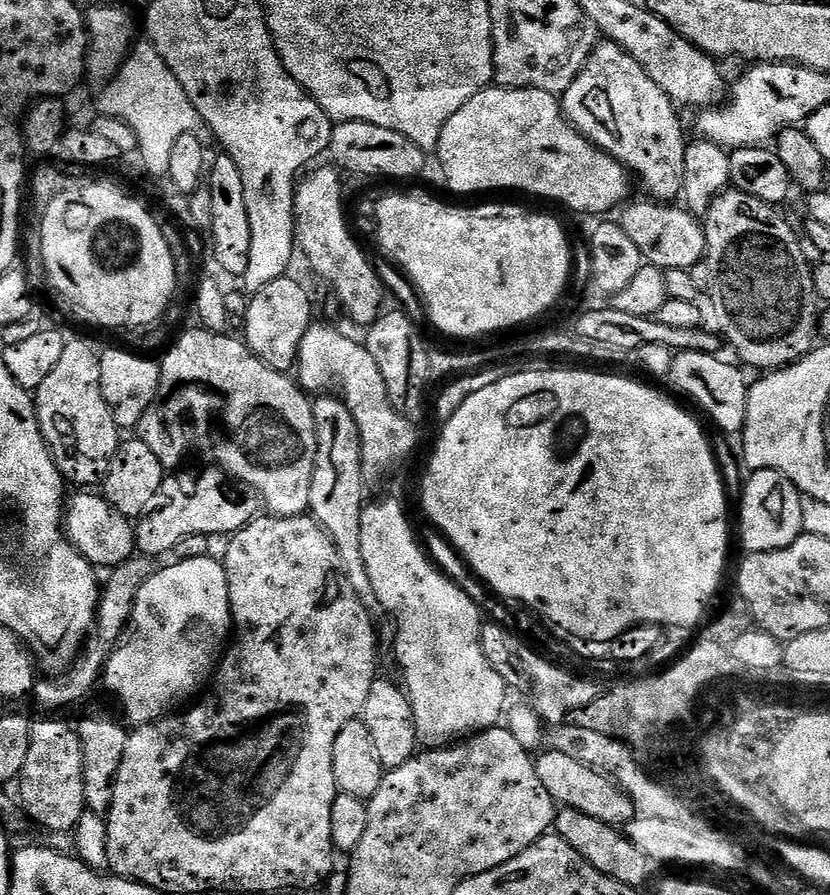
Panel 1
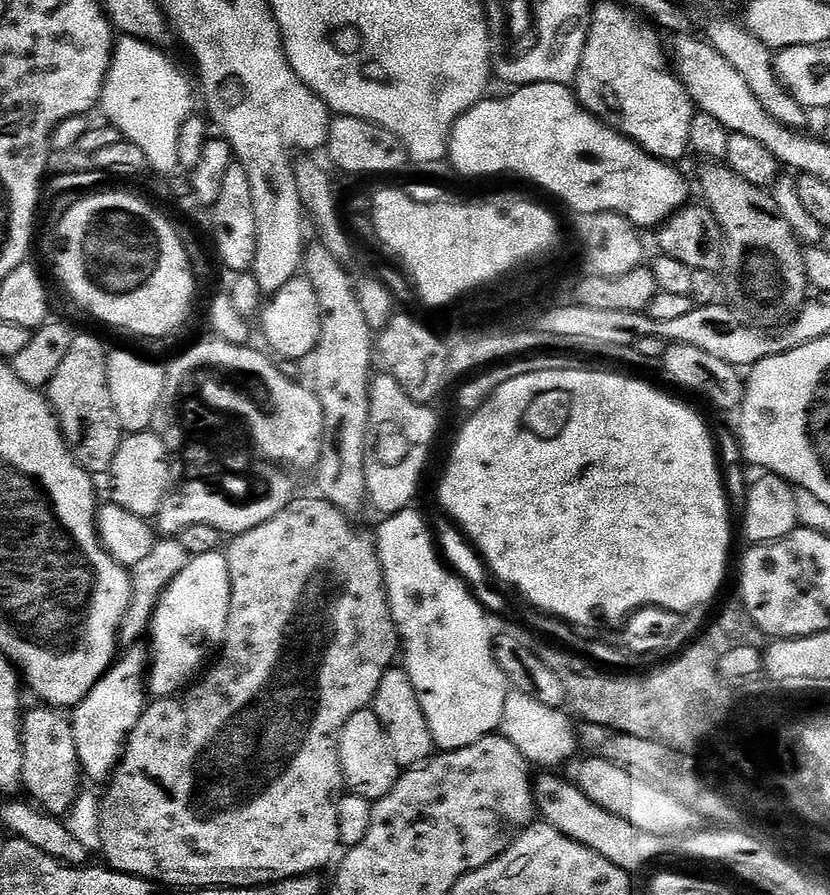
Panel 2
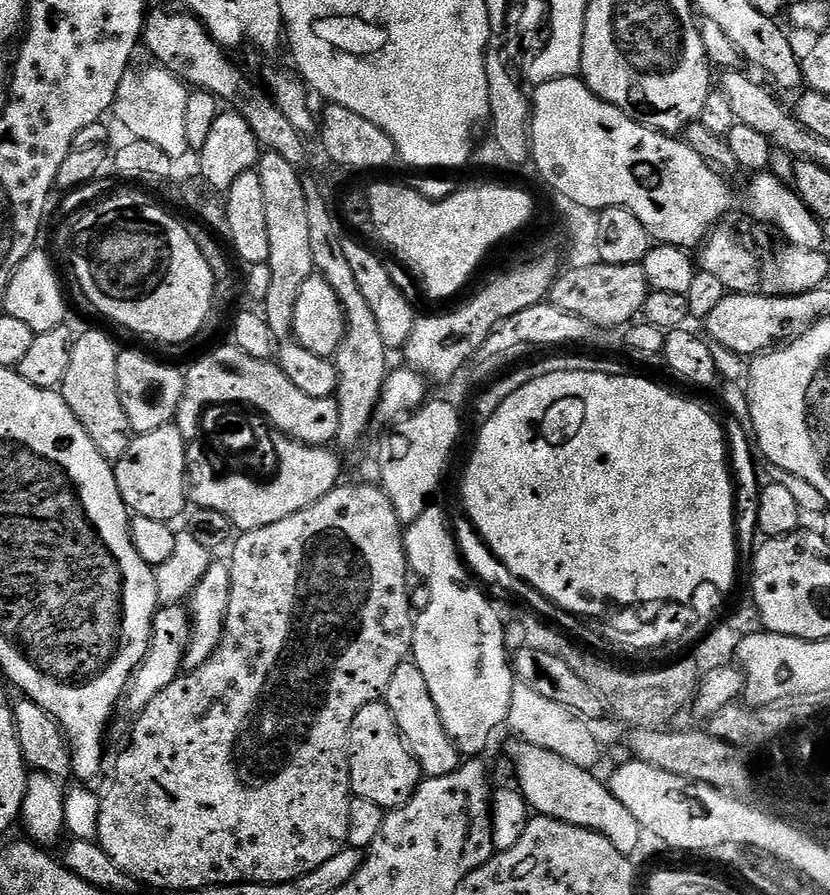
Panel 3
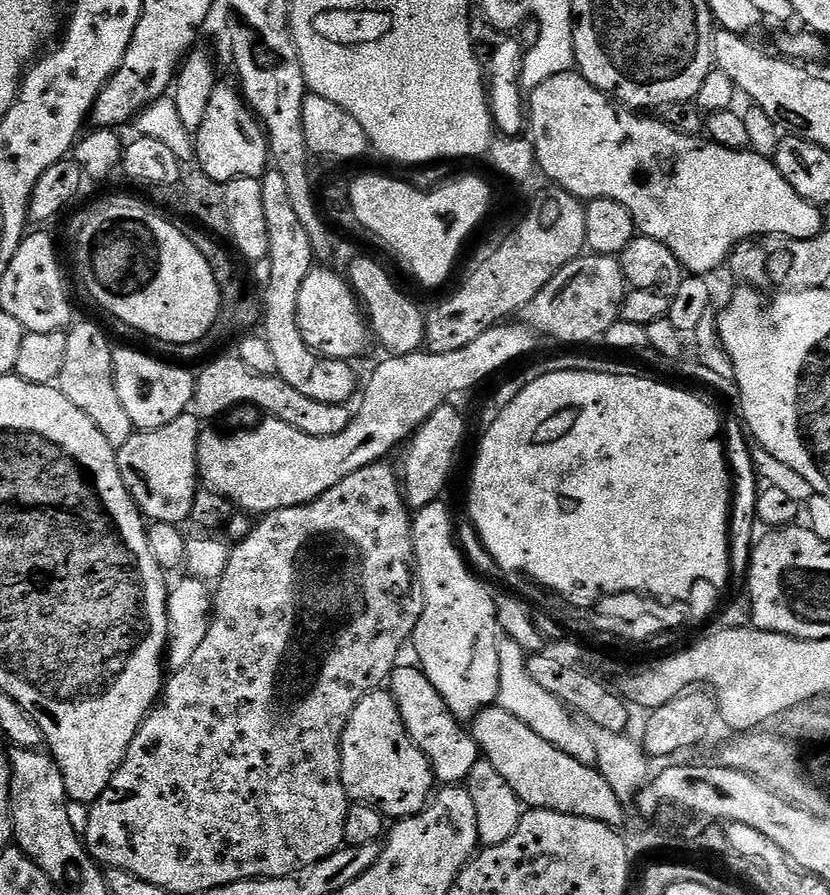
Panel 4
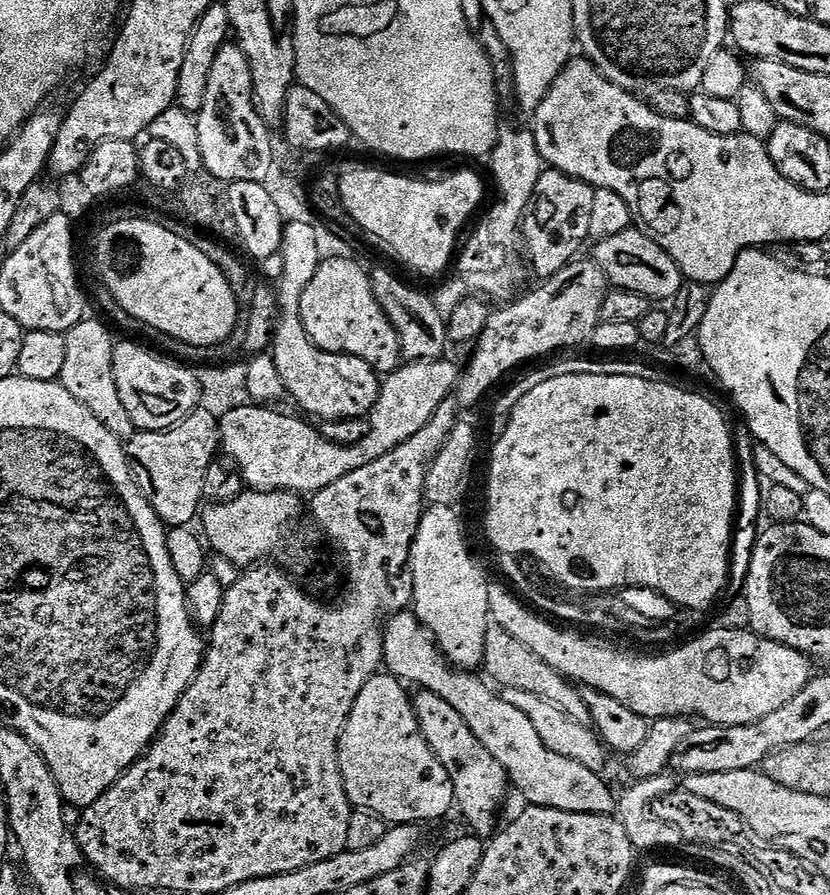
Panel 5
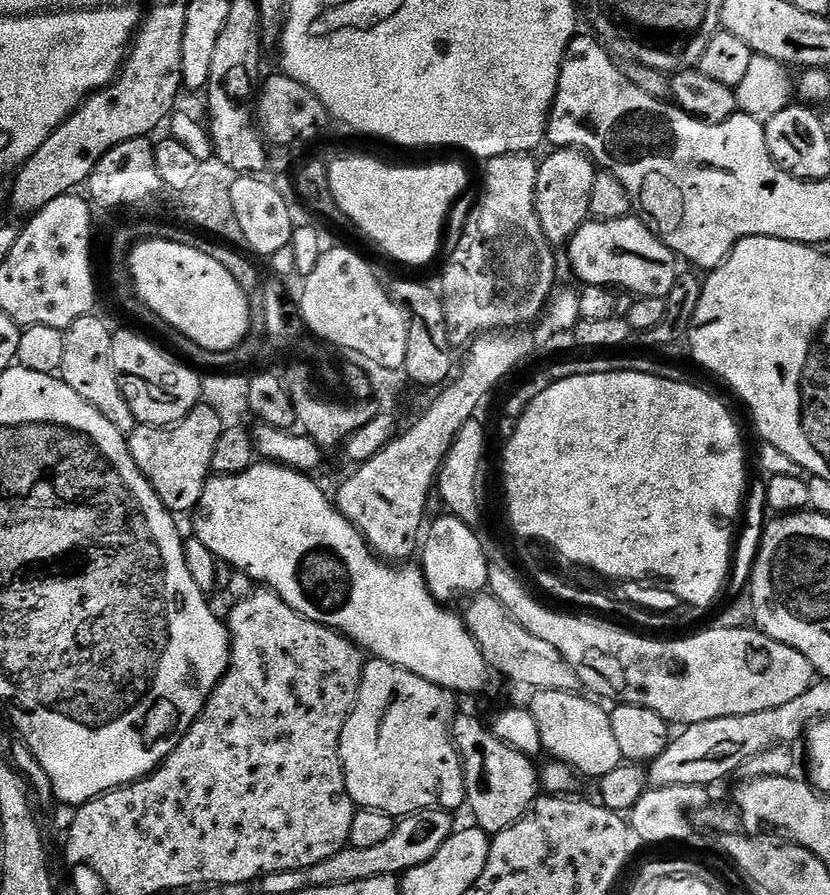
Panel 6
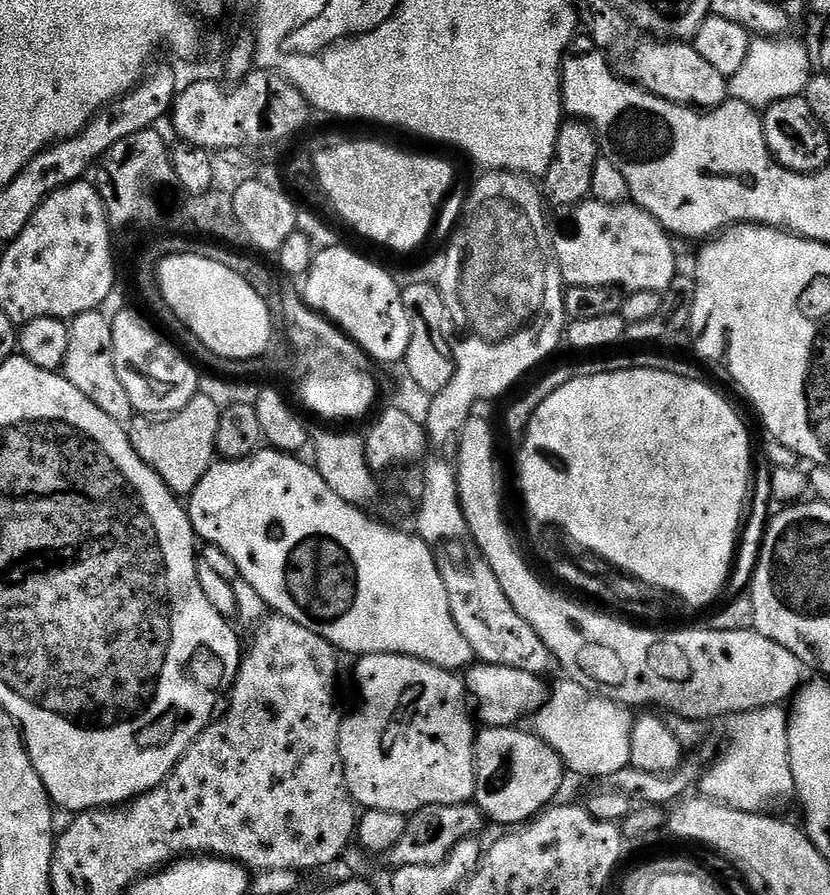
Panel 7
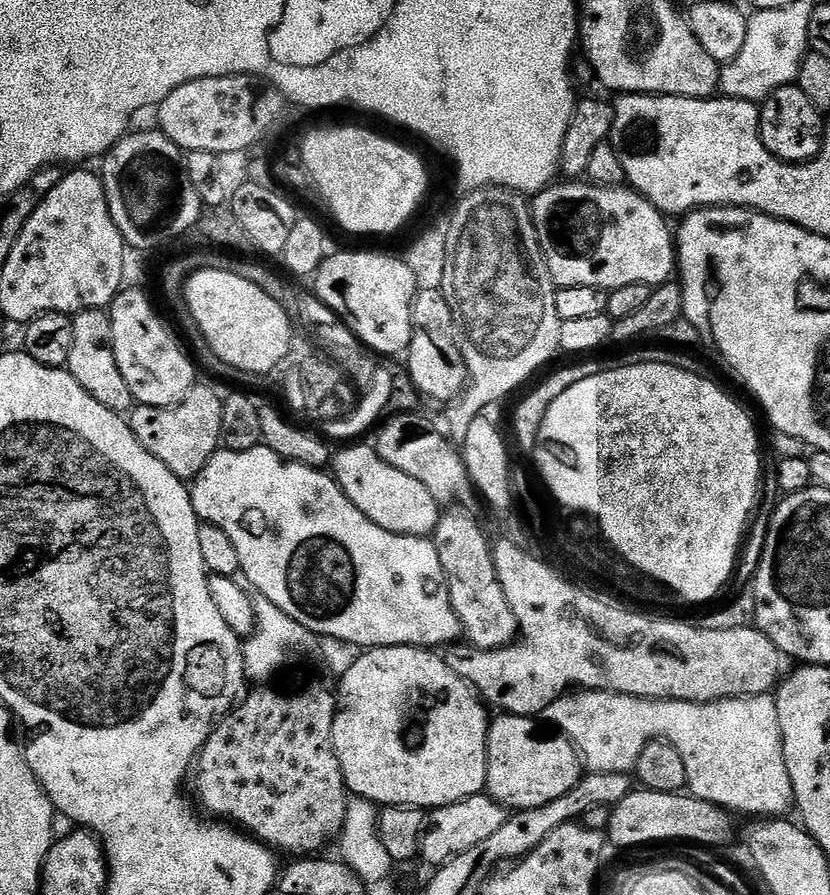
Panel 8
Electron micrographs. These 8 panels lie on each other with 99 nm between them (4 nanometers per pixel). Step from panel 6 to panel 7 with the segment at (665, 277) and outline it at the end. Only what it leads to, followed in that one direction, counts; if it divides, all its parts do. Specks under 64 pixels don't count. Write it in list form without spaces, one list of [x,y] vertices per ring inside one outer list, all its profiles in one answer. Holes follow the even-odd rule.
[[[589,198],[571,209],[567,216],[568,221],[552,232],[552,251],[556,258],[556,266],[564,276],[565,285],[617,288],[625,293],[650,290],[663,294],[678,275],[676,252],[672,249],[673,237],[638,205],[631,202],[603,204]]]

